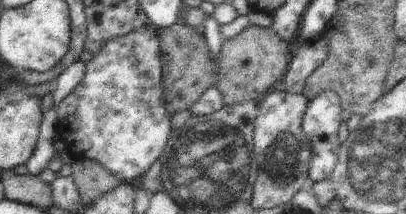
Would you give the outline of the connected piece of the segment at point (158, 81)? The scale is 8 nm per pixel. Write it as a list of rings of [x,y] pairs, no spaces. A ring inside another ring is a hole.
[[[137,25],[127,36],[112,38],[85,68],[82,81],[58,105],[57,137],[65,141],[65,149],[74,160],[98,162],[121,182],[128,183],[144,175],[154,161],[163,157],[174,134],[172,116],[167,114],[163,100],[163,63],[157,29]]]

